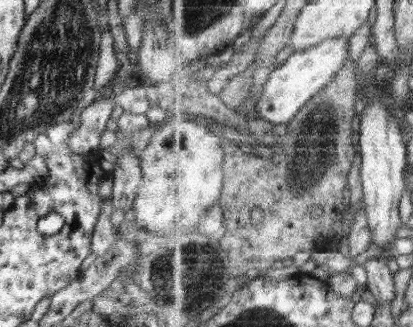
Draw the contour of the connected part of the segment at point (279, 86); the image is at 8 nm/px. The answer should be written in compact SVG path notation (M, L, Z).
M343 36L323 40L308 50L293 53L273 72L255 115L274 124L290 124L311 100L327 90L327 87L338 79L339 74L350 62L349 47L351 47L350 37Z

